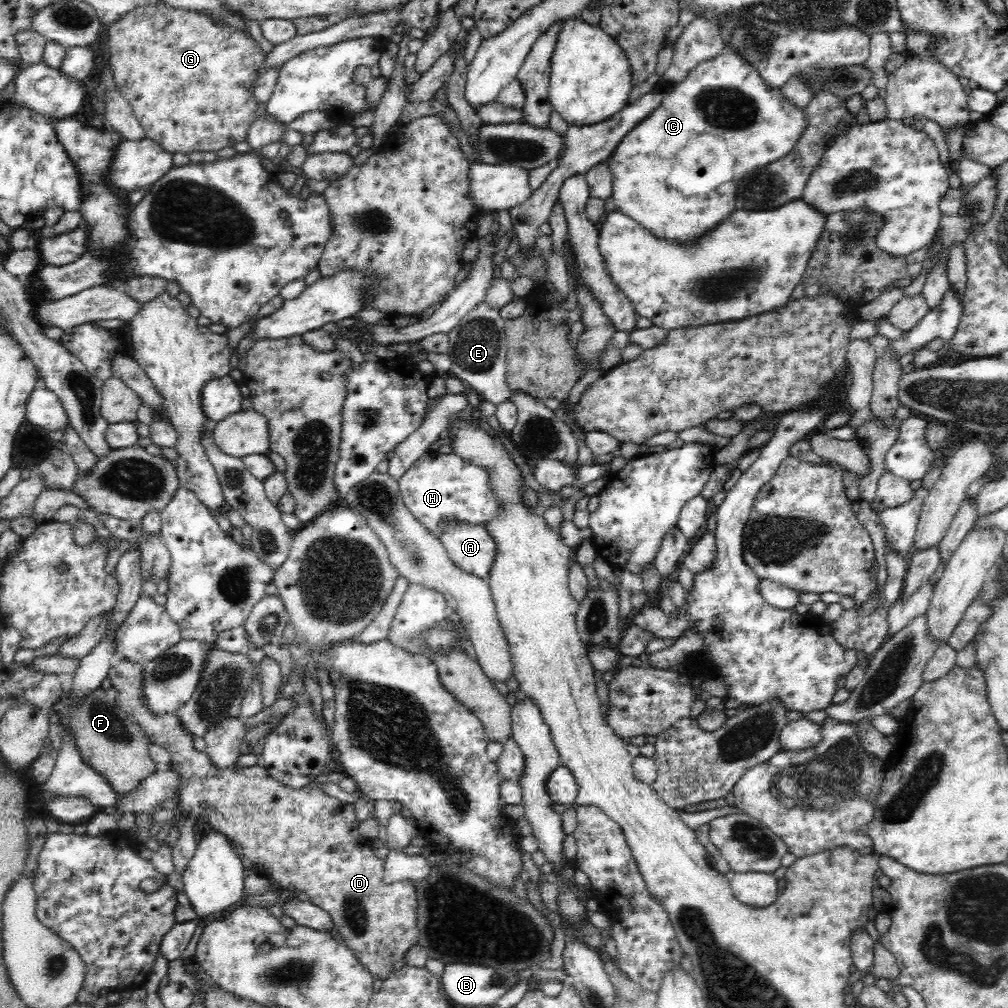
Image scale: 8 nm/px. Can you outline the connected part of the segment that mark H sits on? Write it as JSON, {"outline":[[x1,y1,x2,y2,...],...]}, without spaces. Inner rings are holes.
{"outline":[[434,448,416,460,416,464,397,482,408,510,436,536,440,536,450,522,482,525,494,516,498,506,483,468,465,464,456,454,437,454]]}

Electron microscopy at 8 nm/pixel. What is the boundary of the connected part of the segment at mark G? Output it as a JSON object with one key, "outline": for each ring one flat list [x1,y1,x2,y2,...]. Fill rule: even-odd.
{"outline":[[156,3,135,8,128,12,120,20,113,22,108,26,106,31,106,42,109,47,110,73,114,77,114,83,122,97,128,101,128,105,132,107,134,114,138,117,141,127,145,130,146,136,150,140,156,141,160,147,166,152,216,152,226,146,233,147,236,142,246,140,246,130,250,128,250,124,255,121,254,112,256,112,256,99,254,99,253,86,258,78,258,68,264,61,265,55,262,53,260,46,252,39,248,33,238,33,232,27,224,27,224,25,216,25,206,13,194,13,184,11,184,9,172,9,166,7,164,3]]}

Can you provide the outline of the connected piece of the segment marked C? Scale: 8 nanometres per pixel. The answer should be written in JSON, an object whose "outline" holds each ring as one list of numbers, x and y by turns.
{"outline":[[727,35,724,36,724,42,726,50,724,50,720,56,714,57,714,60,708,60,708,62,696,65,696,68,688,72,688,76,685,76,684,80,668,86,664,100,662,100,652,112,646,115,646,118,642,118,642,120,620,140,618,146,614,148,614,152,606,158,612,173,611,198,614,199,615,207,618,211,622,211,632,218,632,220,641,224,656,238,683,240,683,242,686,242,686,240,694,240,694,238,706,234,708,230,712,230,716,225,719,225,722,220,730,216,730,212,734,212,737,184,744,178,744,175,748,171,766,166,766,164,770,164,776,159,786,156,786,154,794,148,794,144,796,144,796,140,800,138,802,130,806,128,804,111,788,102,786,97,780,93,779,87,768,87,762,80,762,77,760,77,759,72,746,60,743,60,743,58,728,45]]}

